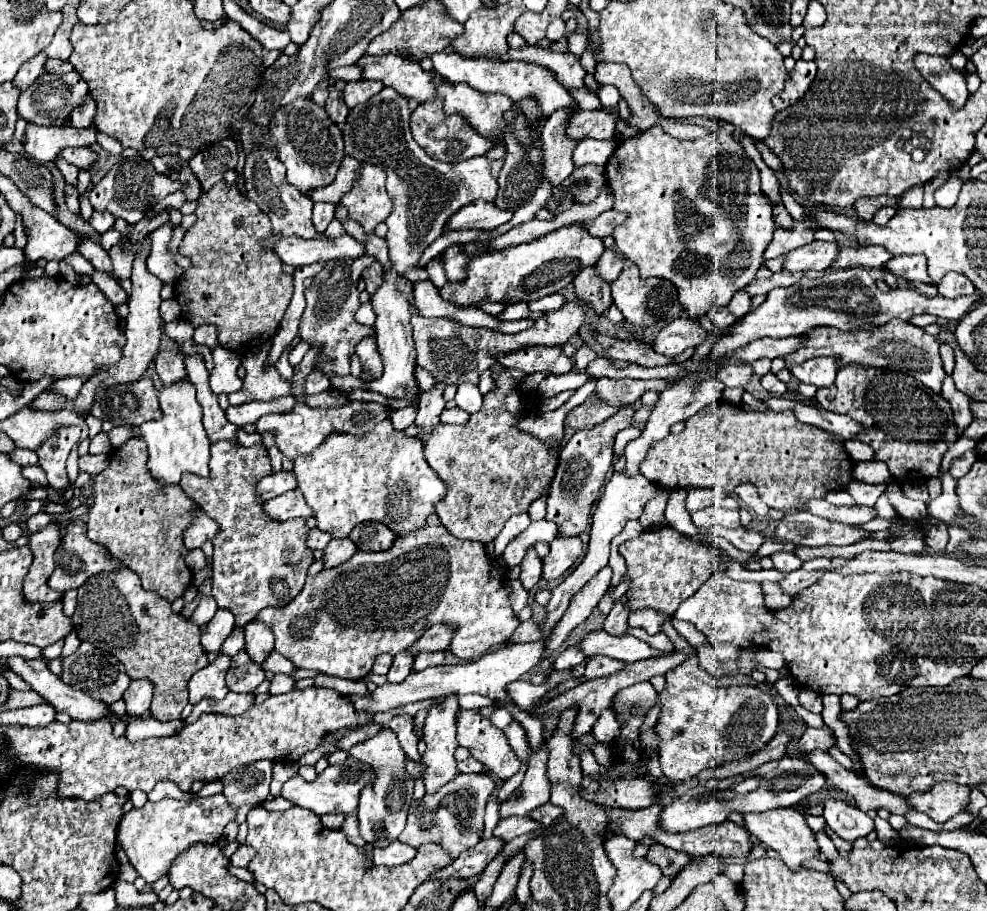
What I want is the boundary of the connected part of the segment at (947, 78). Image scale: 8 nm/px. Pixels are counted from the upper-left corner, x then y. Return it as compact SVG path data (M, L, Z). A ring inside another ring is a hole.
M918 54L914 58L914 64L918 72L928 80L928 84L938 90L952 108L960 110L964 102L968 102L970 92L966 90L966 78L960 70L952 68L950 62L942 56L930 56L930 54Z

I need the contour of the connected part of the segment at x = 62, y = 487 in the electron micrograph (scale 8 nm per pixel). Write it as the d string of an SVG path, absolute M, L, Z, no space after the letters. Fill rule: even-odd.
M56 428L56 432L38 446L38 466L46 472L48 484L62 494L68 488L66 476L66 458L74 444L80 442L80 428Z

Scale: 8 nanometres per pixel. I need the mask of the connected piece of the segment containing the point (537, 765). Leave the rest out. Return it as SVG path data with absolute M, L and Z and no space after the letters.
M544 740L538 752L532 752L524 782L520 786L520 796L514 800L506 800L500 804L500 816L528 816L534 808L546 804L550 800L548 776L544 774L544 766L548 766L548 744Z

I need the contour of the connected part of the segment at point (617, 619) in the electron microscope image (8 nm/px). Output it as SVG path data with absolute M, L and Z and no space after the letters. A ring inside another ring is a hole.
M624 596L614 604L614 608L610 610L610 614L606 616L604 620L604 628L616 628L616 636L622 636L626 634L626 624L628 620L628 608L626 608L626 602L624 602Z

